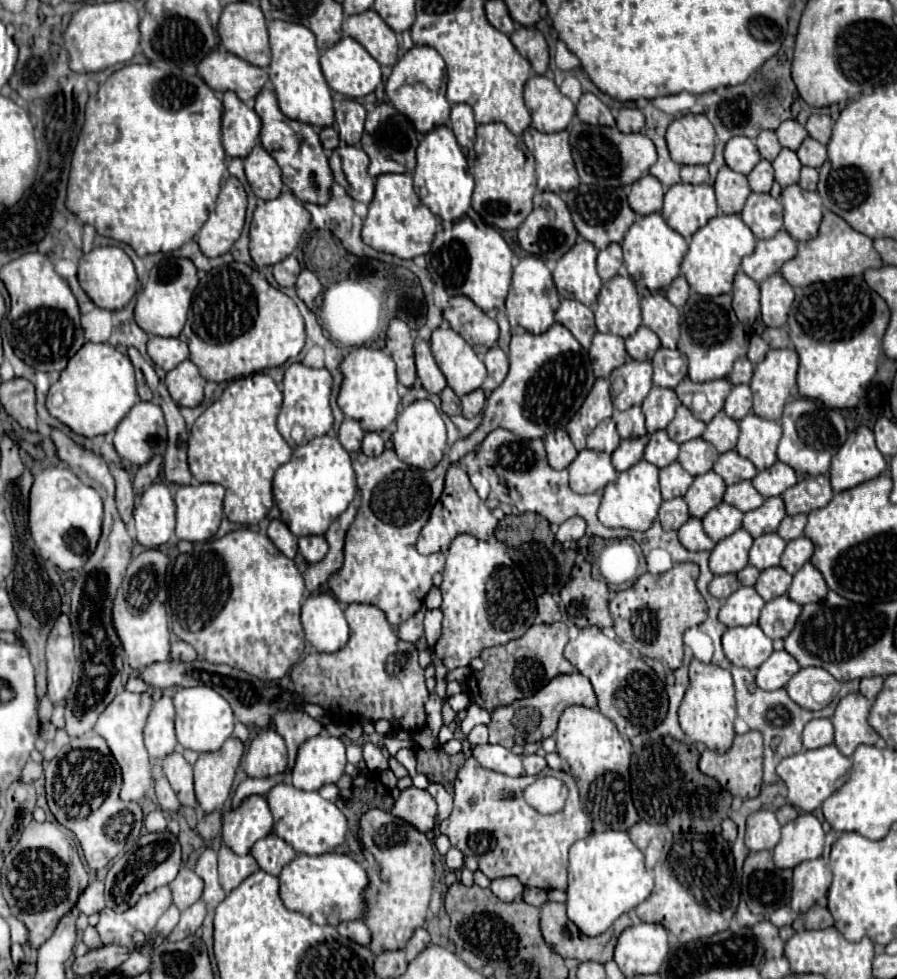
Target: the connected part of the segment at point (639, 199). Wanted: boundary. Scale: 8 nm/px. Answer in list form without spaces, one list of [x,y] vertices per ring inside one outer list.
[[[644,175],[638,179],[628,193],[628,203],[632,211],[638,215],[650,215],[662,209],[662,197],[664,197],[664,187],[654,175]]]

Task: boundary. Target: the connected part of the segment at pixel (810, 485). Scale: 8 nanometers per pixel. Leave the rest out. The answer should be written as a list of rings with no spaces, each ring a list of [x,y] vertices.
[[[818,475],[798,481],[794,487],[784,491],[782,499],[786,503],[786,513],[798,515],[798,513],[810,513],[814,509],[826,507],[832,495],[834,491],[830,487],[828,475]]]

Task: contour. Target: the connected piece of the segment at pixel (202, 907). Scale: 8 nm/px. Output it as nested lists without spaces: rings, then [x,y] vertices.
[[[200,899],[192,907],[188,907],[186,911],[182,911],[180,921],[174,927],[174,931],[170,933],[168,941],[174,943],[174,941],[180,941],[180,939],[186,939],[188,935],[194,935],[200,929],[200,925],[204,921],[204,915],[206,915],[206,903]]]

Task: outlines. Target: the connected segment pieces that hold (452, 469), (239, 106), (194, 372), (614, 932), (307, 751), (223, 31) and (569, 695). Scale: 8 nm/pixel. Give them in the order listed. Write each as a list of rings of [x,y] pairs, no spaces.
[[[452,463],[448,467],[448,473],[446,473],[444,491],[442,491],[438,503],[434,505],[434,509],[430,513],[430,519],[428,519],[428,523],[424,525],[424,529],[418,537],[418,551],[422,555],[430,555],[430,553],[438,553],[438,551],[444,553],[444,551],[448,551],[452,539],[460,533],[470,533],[470,535],[486,541],[494,535],[496,525],[498,525],[496,517],[492,517],[490,509],[484,505],[484,501],[474,491],[474,487],[470,485],[468,475],[460,469],[458,463]]]
[[[234,91],[224,93],[222,111],[222,145],[228,157],[244,159],[260,133],[260,117],[242,103]]]
[[[186,359],[178,367],[166,373],[166,387],[170,397],[180,407],[196,407],[204,397],[206,379],[198,373],[198,367]]]
[[[546,901],[546,905],[542,907],[542,919],[540,919],[540,929],[544,935],[544,941],[552,947],[552,951],[556,951],[560,957],[570,957],[570,959],[578,959],[578,961],[596,961],[596,963],[608,963],[614,955],[614,945],[620,937],[620,933],[630,927],[630,917],[622,915],[620,919],[616,919],[616,923],[604,931],[598,937],[586,937],[568,917],[566,917],[566,905],[564,903],[554,903],[554,901]]]
[[[320,733],[312,739],[308,739],[300,749],[296,763],[292,767],[292,785],[302,791],[318,791],[320,787],[328,783],[336,783],[346,767],[346,747],[338,737],[332,737],[328,733]]]
[[[250,3],[226,5],[216,31],[226,51],[232,51],[256,67],[268,67],[270,45],[266,21],[260,7]]]
[[[574,671],[570,675],[558,675],[546,687],[542,687],[536,695],[492,711],[492,719],[488,723],[490,743],[498,743],[508,749],[512,749],[516,745],[516,737],[522,737],[526,743],[538,743],[556,731],[560,713],[570,705],[584,705],[584,707],[596,705],[596,695],[594,695],[590,679],[578,671]]]

